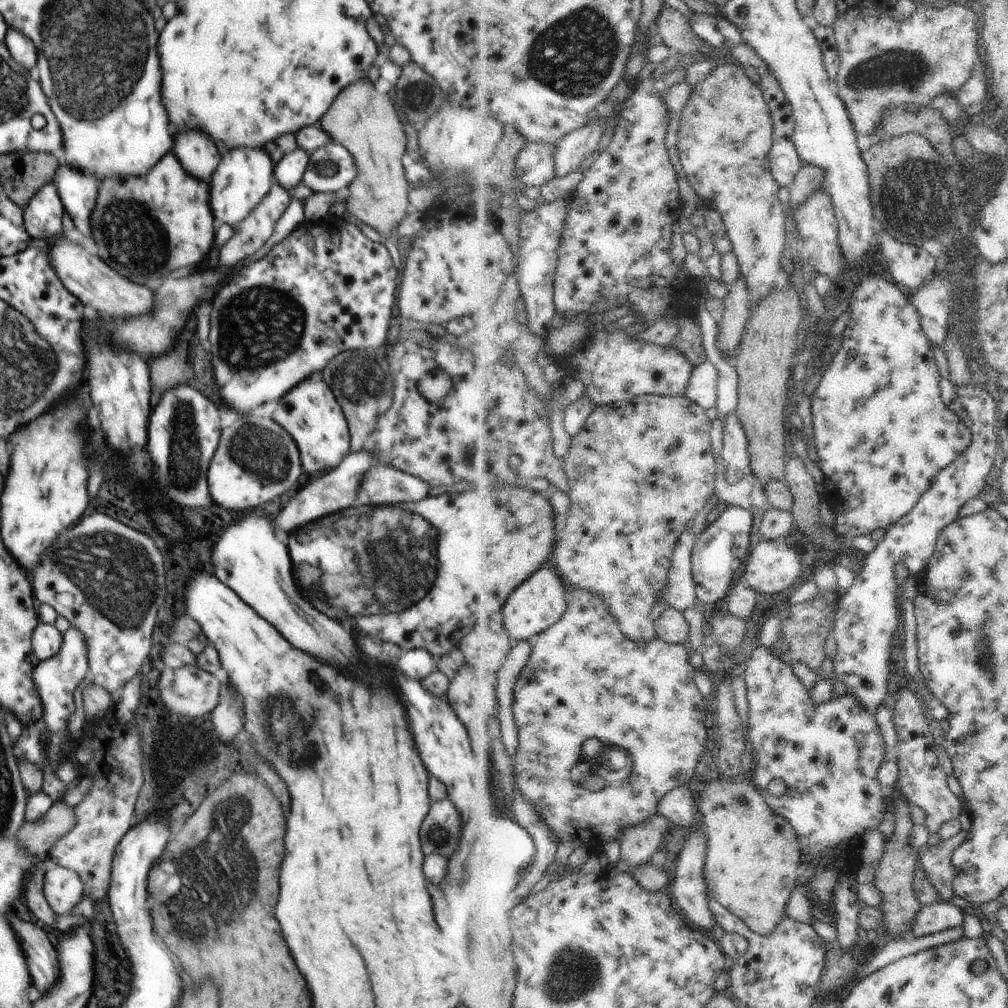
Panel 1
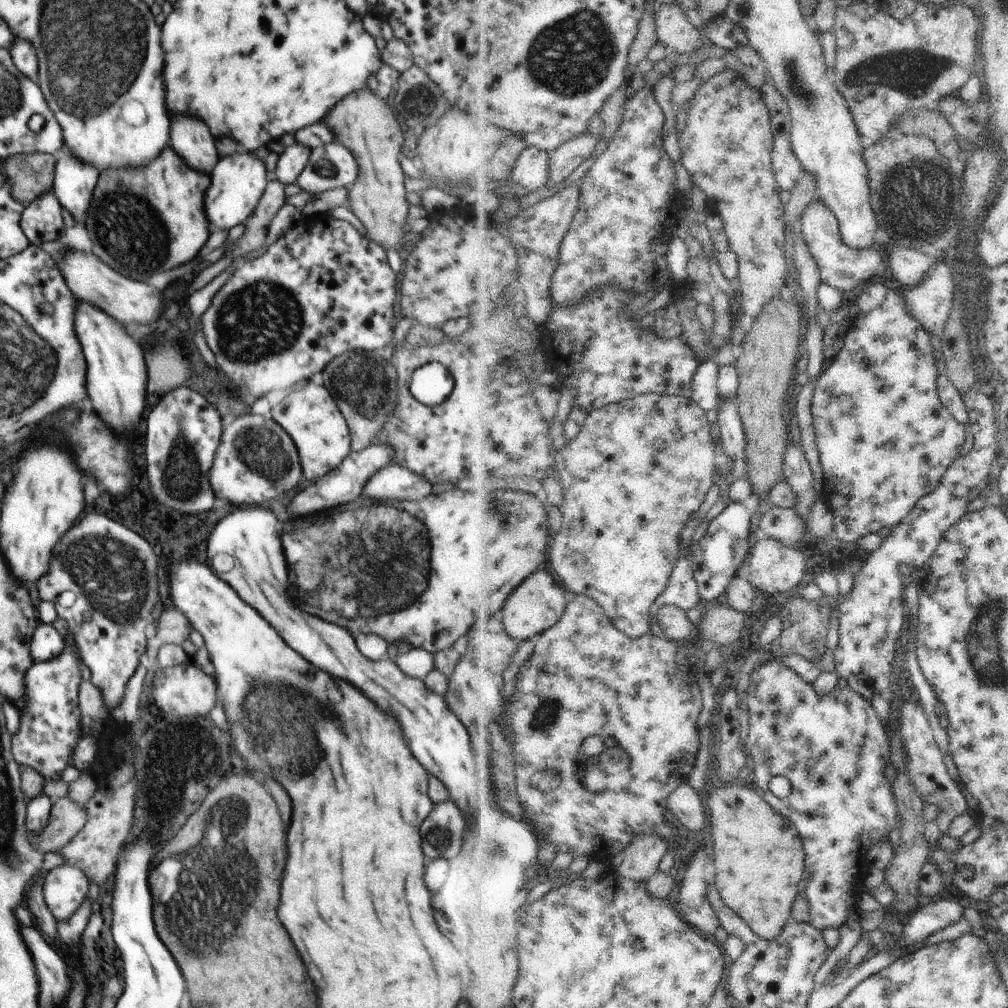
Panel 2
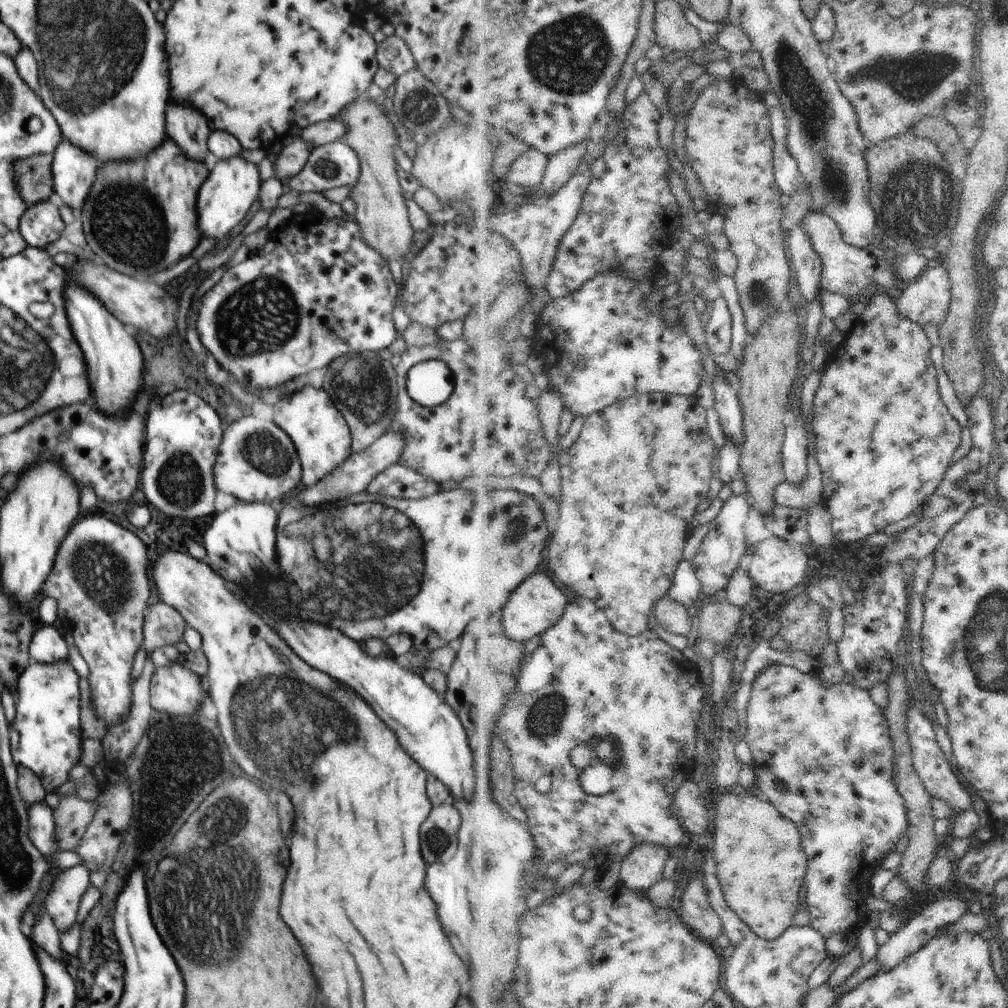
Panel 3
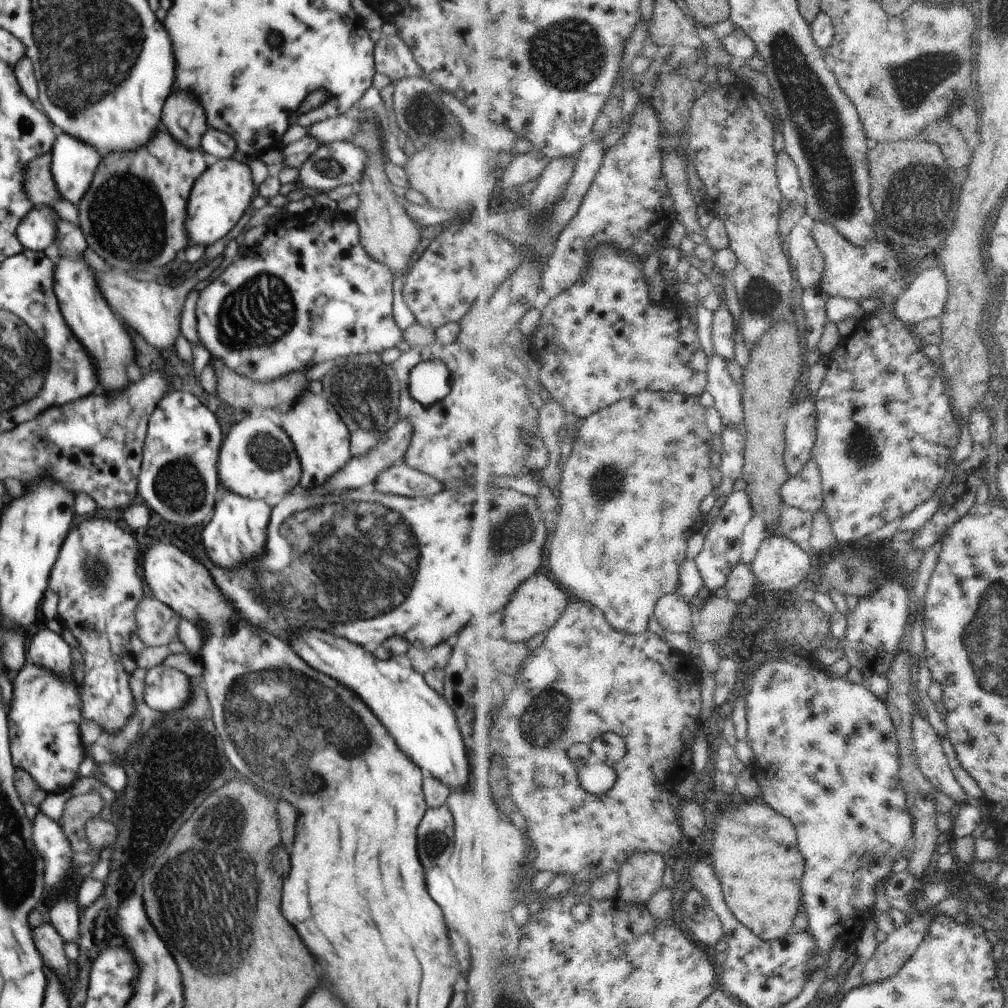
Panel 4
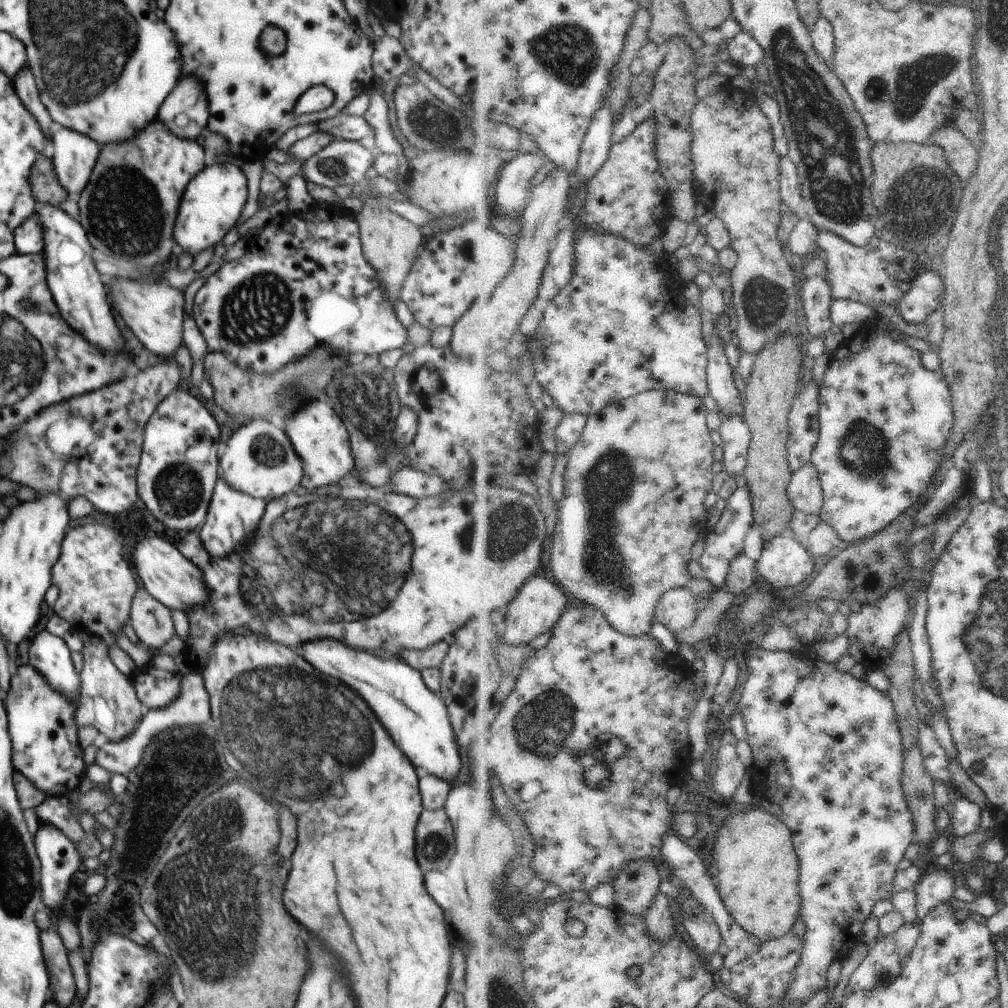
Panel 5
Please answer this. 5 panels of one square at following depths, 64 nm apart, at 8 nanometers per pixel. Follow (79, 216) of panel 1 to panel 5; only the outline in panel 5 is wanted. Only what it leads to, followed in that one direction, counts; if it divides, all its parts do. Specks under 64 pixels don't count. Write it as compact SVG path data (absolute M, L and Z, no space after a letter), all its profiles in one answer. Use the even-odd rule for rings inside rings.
M62 126L55 127L51 140L52 146L54 146L54 154L51 157L51 161L60 186L64 188L68 195L81 194L84 186L90 180L92 169L98 160L101 148L90 137Z

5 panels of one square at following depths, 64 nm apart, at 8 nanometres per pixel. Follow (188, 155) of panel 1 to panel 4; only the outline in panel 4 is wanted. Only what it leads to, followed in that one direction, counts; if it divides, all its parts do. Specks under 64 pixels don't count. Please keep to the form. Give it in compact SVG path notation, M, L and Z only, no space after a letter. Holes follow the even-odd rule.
M174 92L164 102L160 126L186 148L199 148L209 127L200 100L196 102L192 96Z

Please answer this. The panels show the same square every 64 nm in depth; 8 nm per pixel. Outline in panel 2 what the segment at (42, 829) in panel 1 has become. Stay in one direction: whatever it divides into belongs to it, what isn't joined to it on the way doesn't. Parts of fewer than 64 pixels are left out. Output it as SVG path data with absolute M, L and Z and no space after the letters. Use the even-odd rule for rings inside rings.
M68 797L55 799L48 822L41 833L26 833L28 842L41 853L55 852L66 846L84 826L87 814L84 807Z

